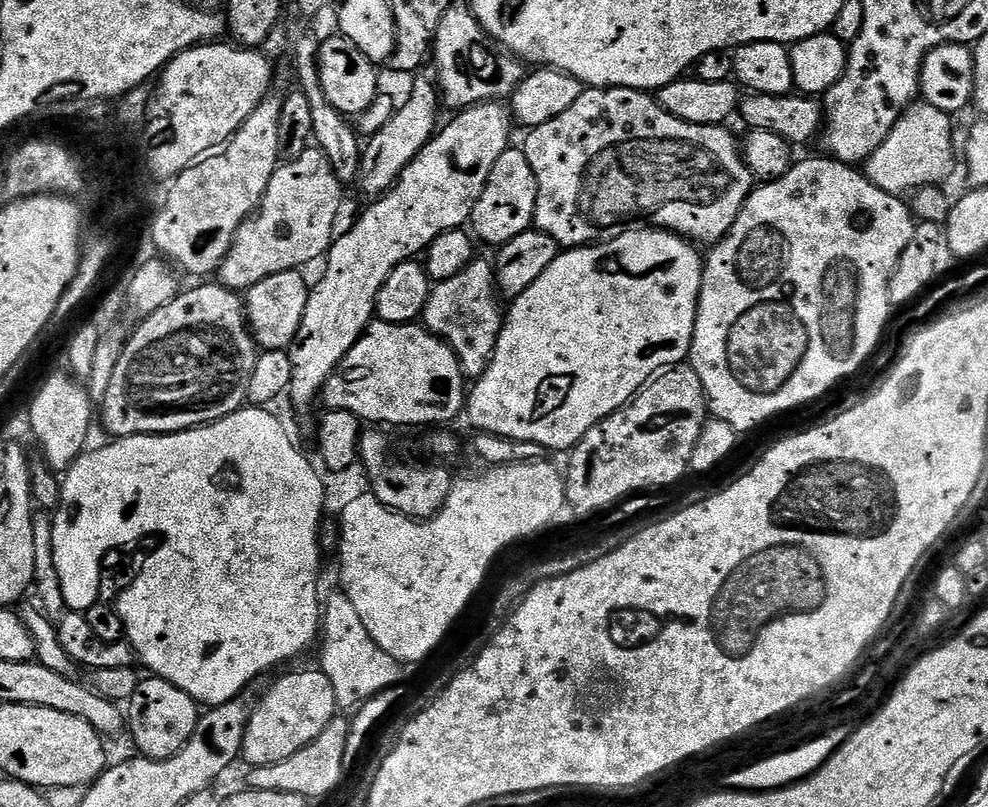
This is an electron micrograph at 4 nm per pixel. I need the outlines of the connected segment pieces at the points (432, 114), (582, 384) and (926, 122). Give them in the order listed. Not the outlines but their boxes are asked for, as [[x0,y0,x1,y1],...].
[[358,74,442,200],[466,227,704,450],[864,102,954,196]]

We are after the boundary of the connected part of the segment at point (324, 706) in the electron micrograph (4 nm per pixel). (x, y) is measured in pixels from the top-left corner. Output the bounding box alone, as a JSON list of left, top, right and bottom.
[242,670,338,768]

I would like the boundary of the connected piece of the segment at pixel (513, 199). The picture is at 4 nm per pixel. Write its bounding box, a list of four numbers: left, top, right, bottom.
[471,146,538,245]

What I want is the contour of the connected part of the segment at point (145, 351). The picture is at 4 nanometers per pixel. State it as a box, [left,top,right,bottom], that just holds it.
[98,282,258,438]

